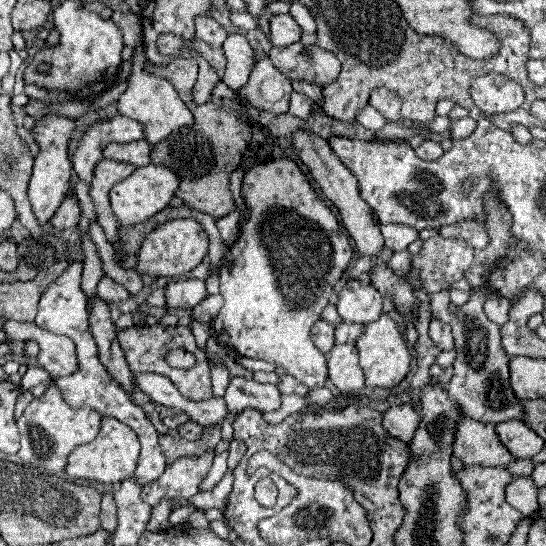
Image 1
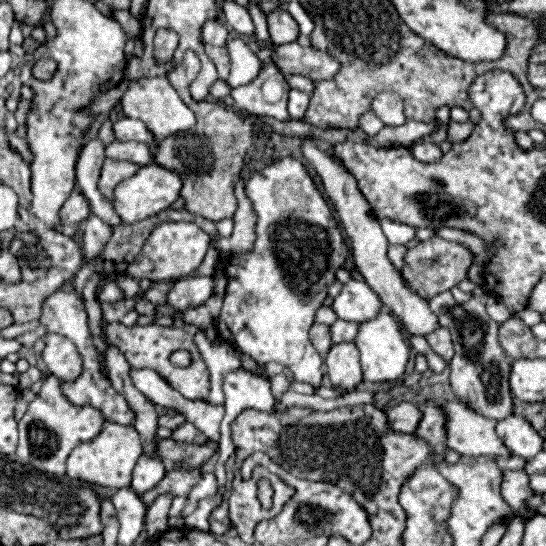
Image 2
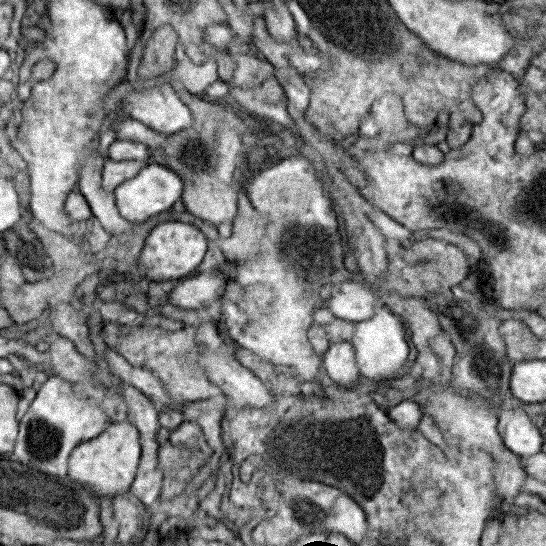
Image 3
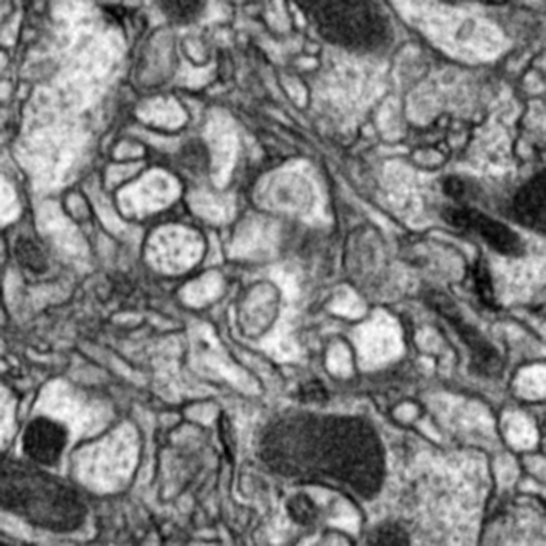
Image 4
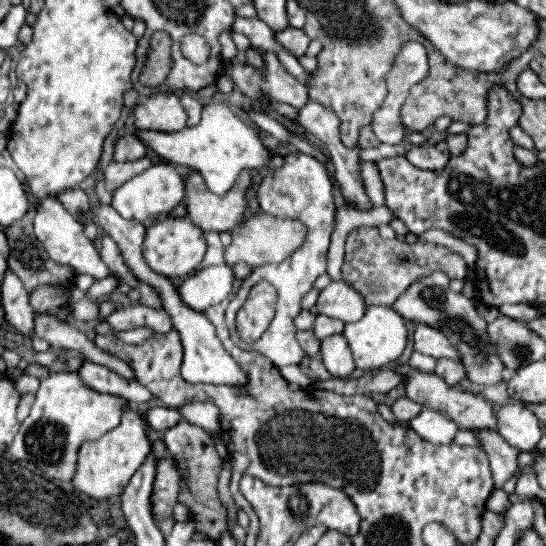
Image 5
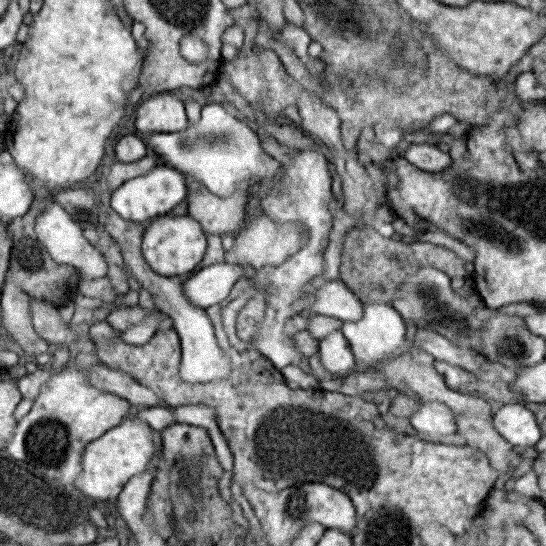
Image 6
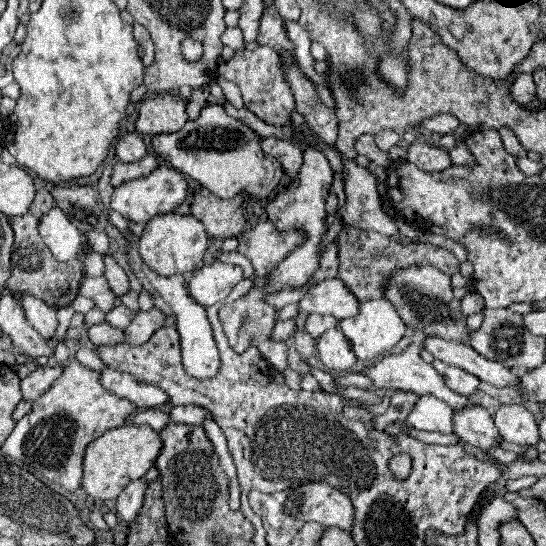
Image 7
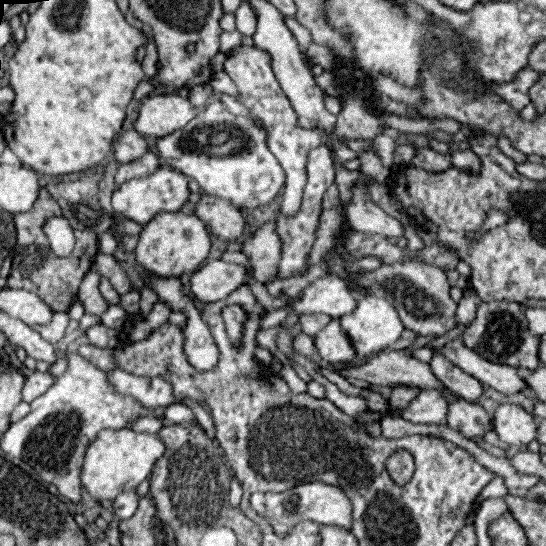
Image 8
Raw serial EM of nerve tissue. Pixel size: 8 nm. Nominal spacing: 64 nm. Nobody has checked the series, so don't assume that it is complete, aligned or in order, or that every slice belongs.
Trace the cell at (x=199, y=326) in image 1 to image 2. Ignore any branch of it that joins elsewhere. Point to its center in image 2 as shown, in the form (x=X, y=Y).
(x=223, y=358)

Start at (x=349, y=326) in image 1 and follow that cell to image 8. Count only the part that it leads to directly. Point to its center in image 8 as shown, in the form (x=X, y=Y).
(x=312, y=325)

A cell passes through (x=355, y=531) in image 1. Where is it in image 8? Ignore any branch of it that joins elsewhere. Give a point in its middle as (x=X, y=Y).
(x=310, y=502)

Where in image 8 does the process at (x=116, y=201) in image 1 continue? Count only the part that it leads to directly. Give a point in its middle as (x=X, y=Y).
(x=140, y=200)

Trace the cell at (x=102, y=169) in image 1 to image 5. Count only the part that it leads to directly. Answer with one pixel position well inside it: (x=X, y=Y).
(x=118, y=173)

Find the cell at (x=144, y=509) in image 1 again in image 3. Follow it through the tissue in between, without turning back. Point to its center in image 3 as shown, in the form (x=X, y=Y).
(x=127, y=514)

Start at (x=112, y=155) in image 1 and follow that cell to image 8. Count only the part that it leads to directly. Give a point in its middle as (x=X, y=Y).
(x=131, y=146)

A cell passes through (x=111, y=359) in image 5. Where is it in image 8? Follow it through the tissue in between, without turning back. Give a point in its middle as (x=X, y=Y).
(x=24, y=306)

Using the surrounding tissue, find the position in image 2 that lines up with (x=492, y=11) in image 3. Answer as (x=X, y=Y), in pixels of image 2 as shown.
(x=492, y=11)

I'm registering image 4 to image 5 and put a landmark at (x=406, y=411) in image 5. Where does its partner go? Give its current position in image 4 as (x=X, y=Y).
(x=406, y=411)

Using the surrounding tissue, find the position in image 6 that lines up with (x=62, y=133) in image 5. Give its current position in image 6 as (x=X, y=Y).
(x=62, y=133)

